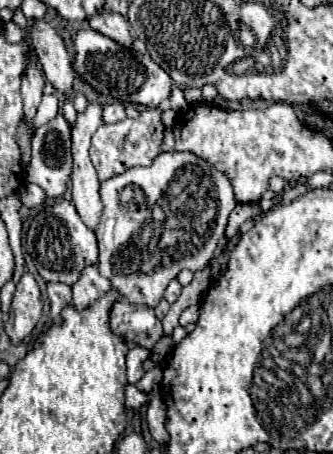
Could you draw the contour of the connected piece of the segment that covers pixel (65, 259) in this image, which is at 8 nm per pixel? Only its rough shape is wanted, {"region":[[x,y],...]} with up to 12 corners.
{"region":[[73,202],[43,206],[25,250],[45,282],[73,284],[97,240]]}

